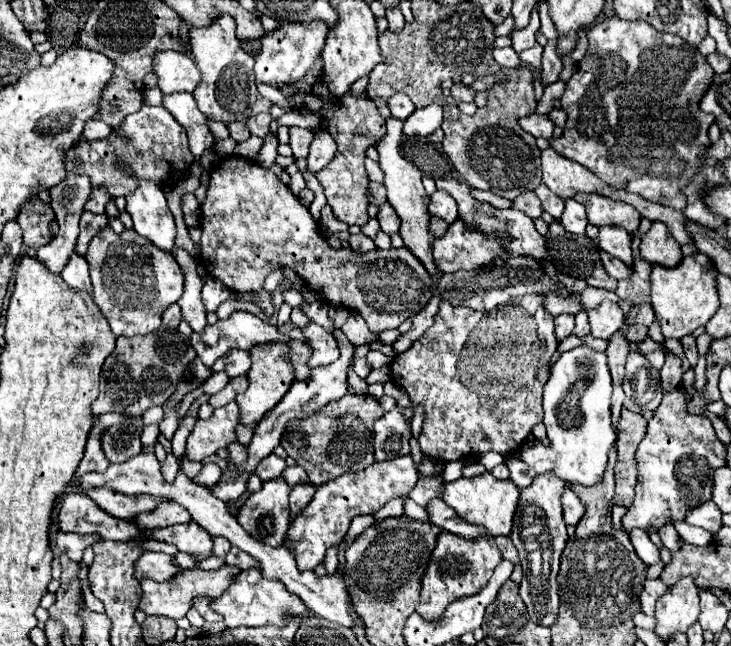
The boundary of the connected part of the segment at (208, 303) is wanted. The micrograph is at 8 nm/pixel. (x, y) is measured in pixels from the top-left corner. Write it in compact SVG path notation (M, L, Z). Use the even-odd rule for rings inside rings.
M208 278L204 288L202 288L202 300L208 312L216 312L216 308L228 298L230 290L224 288L224 284L220 284L220 280L216 278Z

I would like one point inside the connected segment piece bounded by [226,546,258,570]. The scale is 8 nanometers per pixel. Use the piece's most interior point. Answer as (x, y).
(235, 558)

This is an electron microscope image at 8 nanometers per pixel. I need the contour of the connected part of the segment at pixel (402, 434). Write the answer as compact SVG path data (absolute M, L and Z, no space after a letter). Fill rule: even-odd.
M398 408L376 420L374 432L374 456L378 462L410 454L412 426L406 422L406 416Z

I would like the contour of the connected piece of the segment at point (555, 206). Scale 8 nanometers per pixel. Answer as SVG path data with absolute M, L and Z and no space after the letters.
M540 184L534 192L540 198L544 212L552 214L554 218L560 218L562 216L562 212L564 212L564 200L560 196L556 196L554 192L550 192L548 186L544 186L544 184Z

